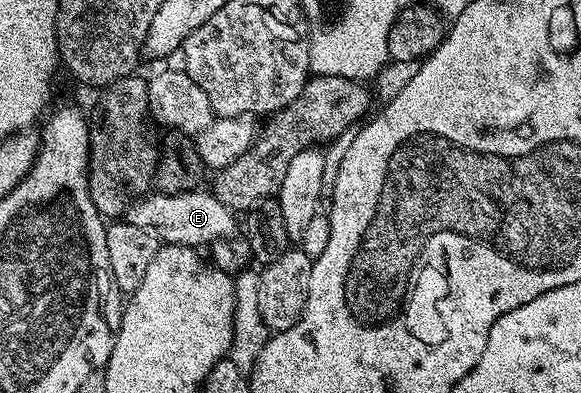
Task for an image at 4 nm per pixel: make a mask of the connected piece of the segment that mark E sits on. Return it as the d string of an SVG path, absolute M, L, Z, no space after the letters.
M198 189L196 191L175 193L174 195L162 195L160 193L143 195L129 204L123 219L124 222L135 225L139 229L144 229L146 233L151 233L151 237L155 237L162 244L174 243L180 247L201 249L204 243L217 243L220 239L229 238L229 240L232 240L234 238L232 235L237 231L238 216L227 205L223 205L223 201L219 201L212 190Z

